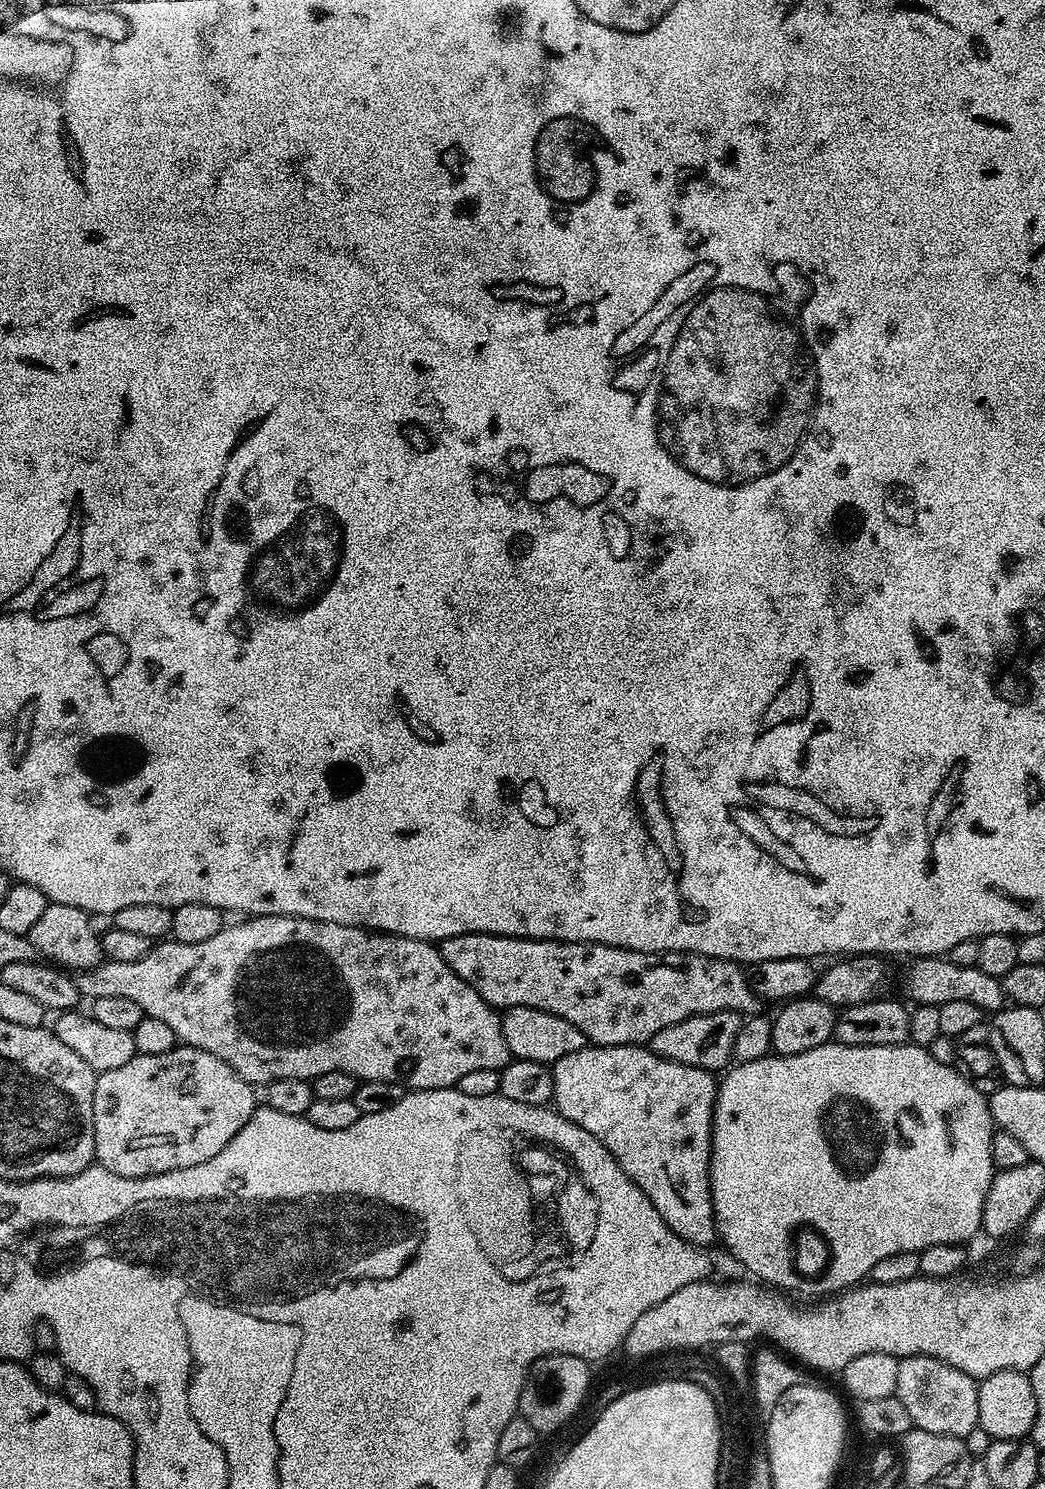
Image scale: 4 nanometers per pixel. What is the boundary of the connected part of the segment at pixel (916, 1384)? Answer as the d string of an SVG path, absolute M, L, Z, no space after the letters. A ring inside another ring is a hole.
M906 1356L898 1366L896 1397L906 1406L913 1425L934 1434L966 1438L979 1425L978 1384L962 1370L929 1356Z

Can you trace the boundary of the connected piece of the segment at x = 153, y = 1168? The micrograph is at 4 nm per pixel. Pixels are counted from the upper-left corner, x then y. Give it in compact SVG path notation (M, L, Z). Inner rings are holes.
M177 1046L166 1054L146 1054L145 1056L138 1054L134 1058L130 1058L130 1062L126 1062L126 1066L118 1066L118 1070L106 1070L96 1077L96 1085L94 1086L95 1163L99 1167L126 1178L157 1176L158 1174L166 1174L170 1170L182 1170L186 1166L198 1166L198 1162L206 1162L210 1158L214 1158L214 1154L218 1154L222 1150L222 1146L226 1146L226 1142L230 1142L230 1138L234 1138L234 1134L238 1134L238 1130L242 1130L242 1126L246 1126L246 1122L258 1107L258 1101L252 1092L255 1092L253 1085L243 1080L229 1064L222 1062L222 1058L214 1058L214 1054L201 1048Z

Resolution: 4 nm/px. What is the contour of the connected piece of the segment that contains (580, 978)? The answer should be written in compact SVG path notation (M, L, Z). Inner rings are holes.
M471 932L470 934L458 934L454 938L446 938L439 941L438 947L446 966L458 974L458 978L473 988L478 995L491 1004L497 1010L507 1010L526 1006L546 1010L550 1014L558 1014L558 1018L566 1018L578 1030L582 1030L585 1041L596 1046L610 1044L630 1044L633 1046L647 1045L658 1034L658 1030L666 1030L666 1026L674 1026L691 1016L701 1016L711 1012L739 1012L741 1014L756 1014L761 1011L762 1001L760 997L750 990L745 969L734 960L720 960L716 956L698 956L690 952L635 952L629 948L615 948L605 944L574 944L566 940L529 940L523 936L492 936L489 932Z

